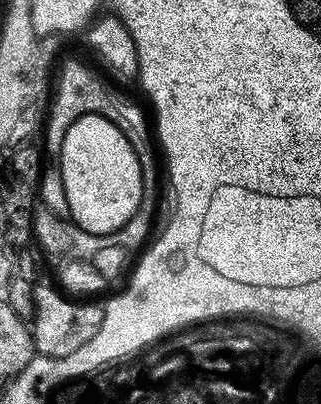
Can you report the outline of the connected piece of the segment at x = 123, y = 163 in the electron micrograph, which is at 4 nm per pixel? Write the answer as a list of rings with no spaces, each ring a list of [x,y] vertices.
[[[97,114],[77,118],[73,126],[69,126],[69,134],[65,134],[57,165],[63,175],[70,219],[86,230],[88,236],[107,236],[123,228],[125,222],[133,218],[143,197],[143,171],[133,146],[129,146],[125,134],[117,130],[111,120]]]

